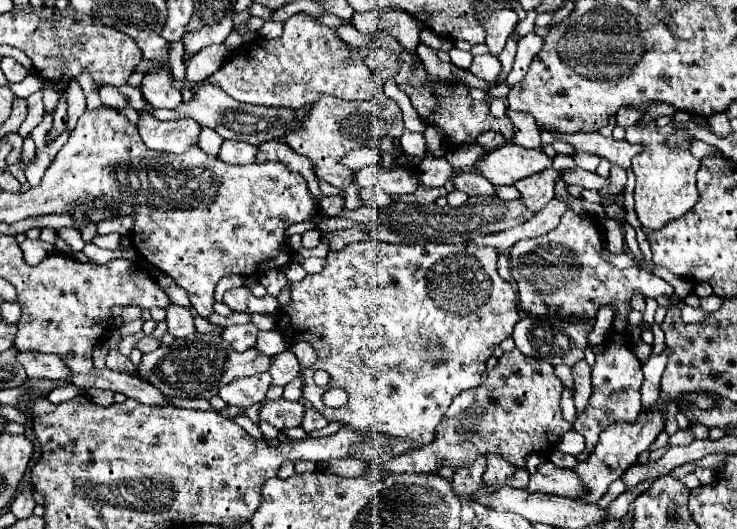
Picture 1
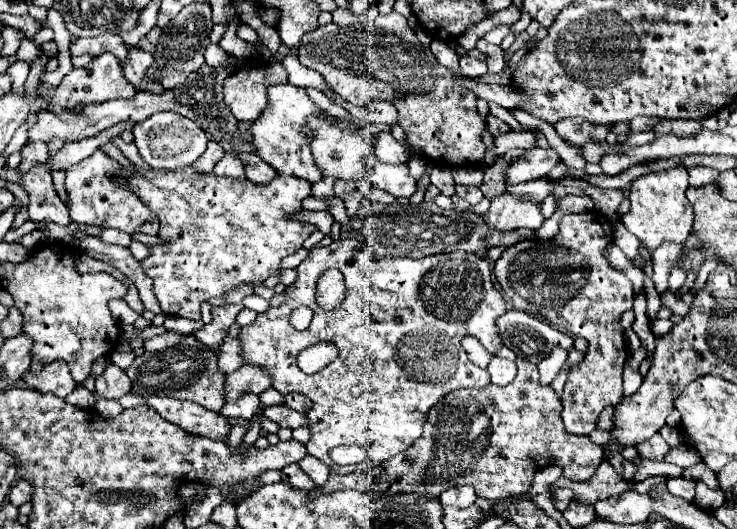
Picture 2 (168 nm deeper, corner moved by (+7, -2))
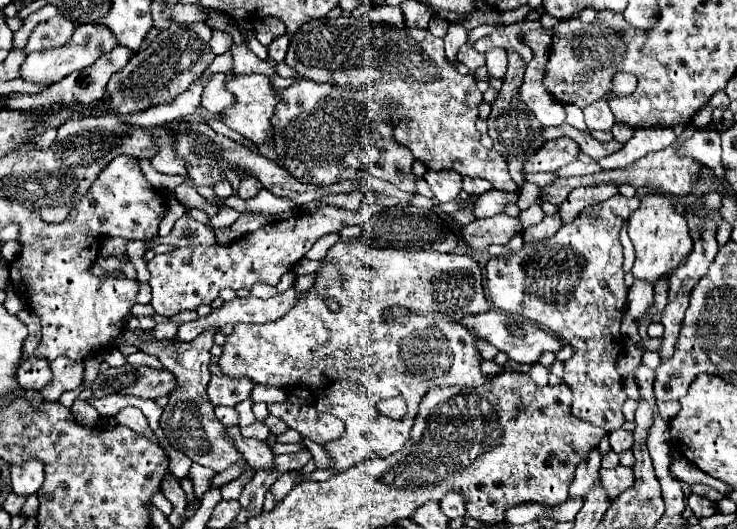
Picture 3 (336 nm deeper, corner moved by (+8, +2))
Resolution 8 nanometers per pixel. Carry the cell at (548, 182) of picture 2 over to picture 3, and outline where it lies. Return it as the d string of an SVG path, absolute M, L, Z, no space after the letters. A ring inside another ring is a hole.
M489 190L483 196L479 196L479 200L473 204L471 212L475 218L489 218L495 216L499 212L503 212L507 202L517 202L517 194L505 194L505 192L497 192L497 190Z

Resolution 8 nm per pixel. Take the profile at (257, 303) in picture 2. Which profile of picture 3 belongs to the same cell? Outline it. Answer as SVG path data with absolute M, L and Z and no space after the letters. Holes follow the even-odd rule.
M293 284L285 292L275 294L273 298L267 298L267 300L255 298L255 296L229 300L219 310L213 310L209 316L179 326L177 338L181 342L191 342L191 340L195 340L195 336L199 336L199 332L205 332L207 328L221 330L227 324L231 324L231 326L235 326L239 322L241 324L263 324L263 322L277 320L285 312L289 312L291 306L295 306L299 302L299 296L301 296L301 292L297 292L295 284Z

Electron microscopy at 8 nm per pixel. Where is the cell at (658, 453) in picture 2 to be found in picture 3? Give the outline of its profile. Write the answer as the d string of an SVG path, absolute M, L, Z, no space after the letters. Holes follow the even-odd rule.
M683 458L671 462L671 472L685 484L707 484L711 488L715 488L715 484L717 484L715 478L707 476L705 472L699 472L691 462L687 462Z

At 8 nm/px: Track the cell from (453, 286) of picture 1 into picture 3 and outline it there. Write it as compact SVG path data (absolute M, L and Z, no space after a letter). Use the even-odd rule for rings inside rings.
M339 240L329 252L327 256L323 258L325 266L319 270L317 274L317 282L313 288L309 288L307 292L301 294L301 300L297 302L297 306L293 306L283 318L275 320L275 322L267 322L267 324L237 324L231 332L231 336L227 338L225 346L223 346L223 356L219 358L219 368L223 370L225 376L229 378L249 378L253 380L255 384L265 384L265 386L277 386L277 388L295 388L295 386L307 386L313 394L313 406L319 410L319 412L327 412L327 414L333 414L337 416L339 420L343 420L345 424L345 432L339 440L335 442L327 442L323 444L323 448L329 452L329 456L335 460L335 470L347 470L367 458L387 458L391 454L395 454L397 450L401 450L405 446L405 442L409 440L409 430L413 426L413 420L417 416L417 404L421 402L421 398L427 394L429 388L433 386L461 386L461 388L475 388L475 386L481 386L487 376L481 372L479 368L479 362L481 362L481 356L477 354L477 350L473 348L473 344L479 340L475 334L471 334L465 326L459 324L459 320L463 316L469 316L469 314L479 314L479 312L487 312L489 310L489 304L485 300L485 294L483 294L483 280L481 280L481 268L477 266L475 260L471 260L468 255L446 254L438 252L409 252L409 250L393 250L393 248L375 248L375 246L367 246L363 242L357 242L357 240ZM323 298L331 298L331 300L337 300L339 302L339 310L333 312L329 310L325 304L323 304ZM391 306L401 306L401 308L409 308L413 314L407 316L407 318L401 318L401 320L395 320L395 322L385 322L383 320L383 312ZM391 396L403 396L407 406L409 406L409 412L407 416L403 416L401 420L391 420L383 414L379 414L377 410L377 402L379 400L385 400L385 398L391 398Z

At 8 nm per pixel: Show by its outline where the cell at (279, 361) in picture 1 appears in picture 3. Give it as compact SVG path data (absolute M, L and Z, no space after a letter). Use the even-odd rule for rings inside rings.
M211 376L207 386L207 398L213 406L237 406L247 400L255 384L249 378L227 378Z

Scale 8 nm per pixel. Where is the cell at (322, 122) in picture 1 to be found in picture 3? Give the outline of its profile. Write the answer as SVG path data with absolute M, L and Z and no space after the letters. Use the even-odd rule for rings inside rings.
M229 74L227 78L227 90L235 96L235 104L227 108L227 112L221 112L221 120L241 136L249 138L251 142L265 142L273 136L273 126L271 126L271 116L275 112L275 104L279 96L273 92L271 80L263 74Z

